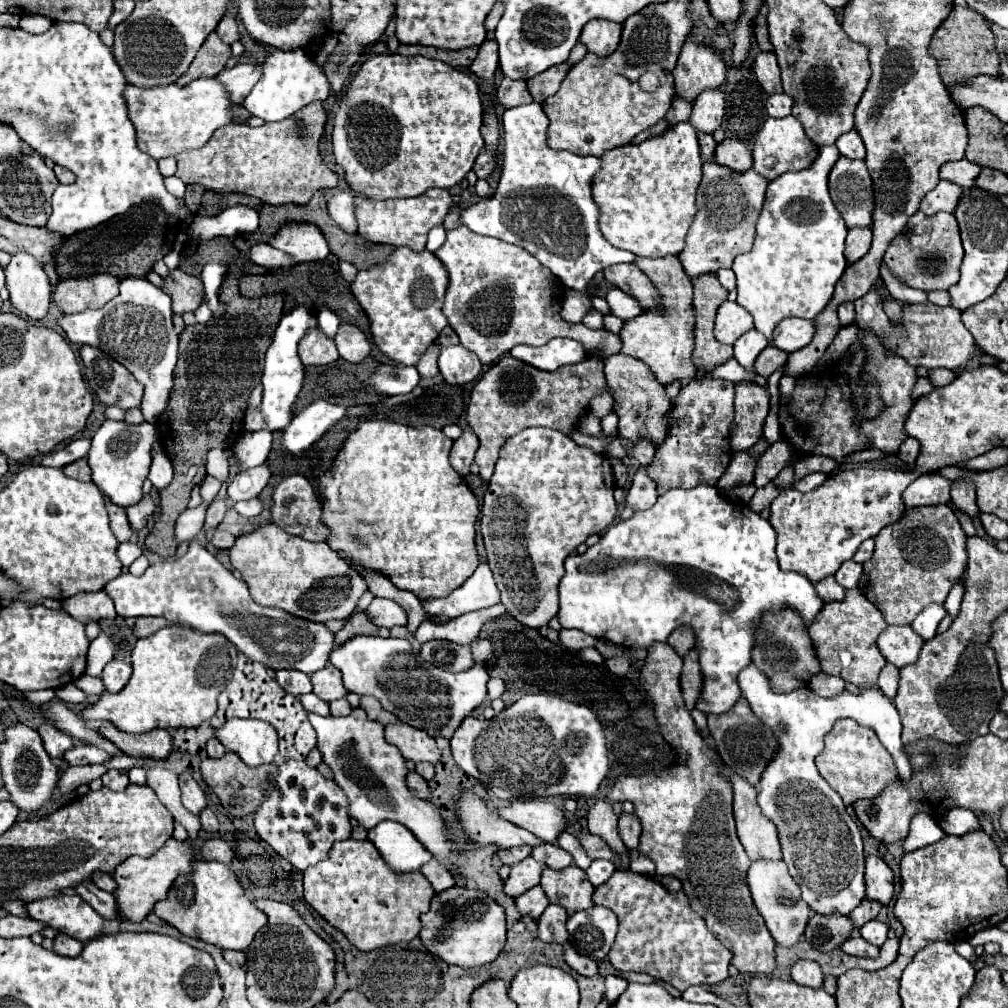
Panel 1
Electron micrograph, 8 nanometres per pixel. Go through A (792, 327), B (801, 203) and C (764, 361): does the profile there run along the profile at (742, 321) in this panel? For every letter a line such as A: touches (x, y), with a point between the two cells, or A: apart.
A: apart
B: touches (747, 311)
C: apart

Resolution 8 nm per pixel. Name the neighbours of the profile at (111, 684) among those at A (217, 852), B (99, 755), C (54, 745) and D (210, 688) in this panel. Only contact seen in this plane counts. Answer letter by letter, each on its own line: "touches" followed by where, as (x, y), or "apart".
A: apart
B: apart
C: apart
D: touches (124, 685)

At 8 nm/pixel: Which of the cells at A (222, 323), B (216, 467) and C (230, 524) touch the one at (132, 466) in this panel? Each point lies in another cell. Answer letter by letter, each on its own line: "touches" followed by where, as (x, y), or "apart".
A: touches (156, 430)
B: apart
C: apart

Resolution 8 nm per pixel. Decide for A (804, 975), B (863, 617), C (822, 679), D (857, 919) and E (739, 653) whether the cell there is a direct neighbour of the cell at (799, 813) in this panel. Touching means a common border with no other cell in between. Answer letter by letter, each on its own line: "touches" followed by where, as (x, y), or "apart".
A: apart
B: touches (868, 684)
C: touches (824, 697)
D: touches (855, 907)
E: touches (737, 679)

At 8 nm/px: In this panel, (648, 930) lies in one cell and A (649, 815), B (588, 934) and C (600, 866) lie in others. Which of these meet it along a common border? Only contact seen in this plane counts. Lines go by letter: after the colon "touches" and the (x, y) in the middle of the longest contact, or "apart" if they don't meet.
A: touches (707, 926)
B: touches (617, 923)
C: touches (606, 879)

